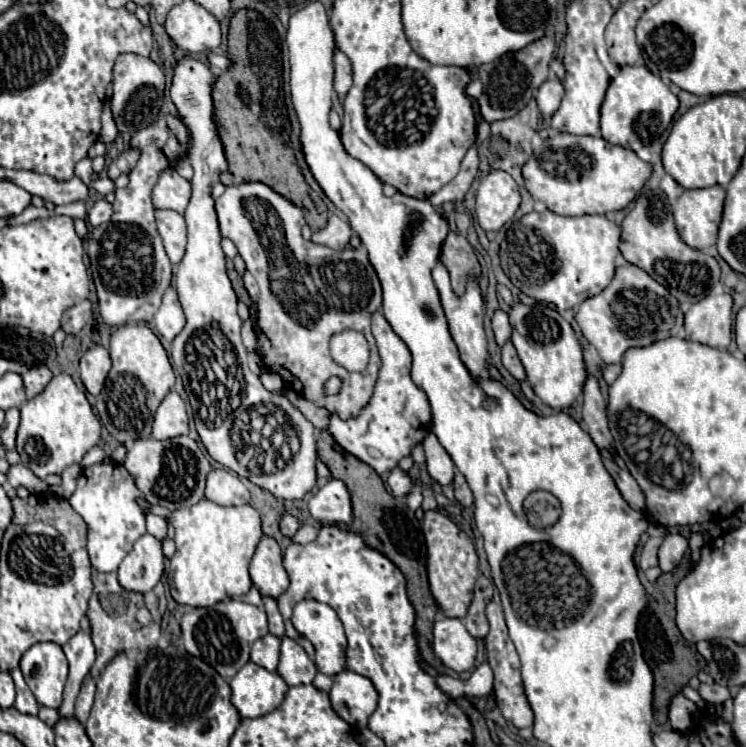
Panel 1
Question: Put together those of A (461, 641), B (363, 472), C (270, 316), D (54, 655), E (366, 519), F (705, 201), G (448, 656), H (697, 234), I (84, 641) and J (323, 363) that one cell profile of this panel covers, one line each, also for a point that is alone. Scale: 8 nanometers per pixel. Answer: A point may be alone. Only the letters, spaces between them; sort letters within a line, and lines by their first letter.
A G
B E
C J
D
F H
I

